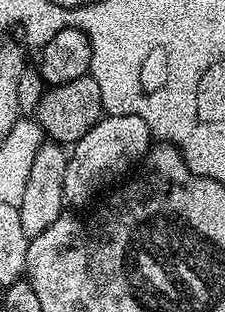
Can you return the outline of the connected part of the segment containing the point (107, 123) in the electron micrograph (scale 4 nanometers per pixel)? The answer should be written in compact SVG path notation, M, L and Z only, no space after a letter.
M134 114L103 116L76 142L69 153L64 175L64 197L70 205L85 204L113 175L138 164L149 150L153 134L141 117Z

